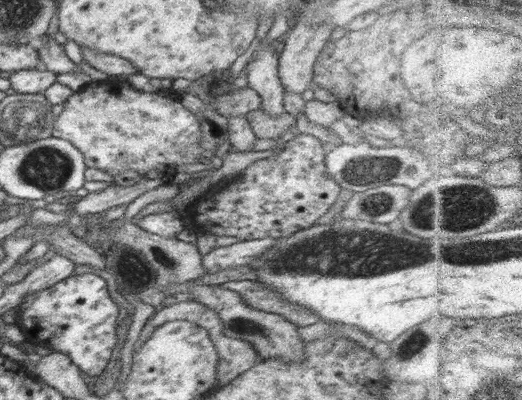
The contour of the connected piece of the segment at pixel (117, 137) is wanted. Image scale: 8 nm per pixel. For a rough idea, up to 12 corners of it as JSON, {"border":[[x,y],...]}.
{"border":[[92,83],[51,137],[109,175],[208,159],[182,102]]}

